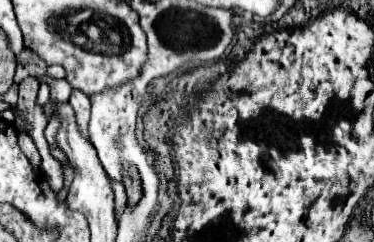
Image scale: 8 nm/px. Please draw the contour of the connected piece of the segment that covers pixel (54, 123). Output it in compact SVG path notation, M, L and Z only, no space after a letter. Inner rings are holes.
M51 115L49 123L47 123L47 127L45 127L45 139L47 139L47 143L49 143L51 147L55 147L55 149L59 149L59 145L57 145L57 141L55 141L55 135L57 135L57 131L59 131L59 127L61 127L61 119L55 117L55 115Z

